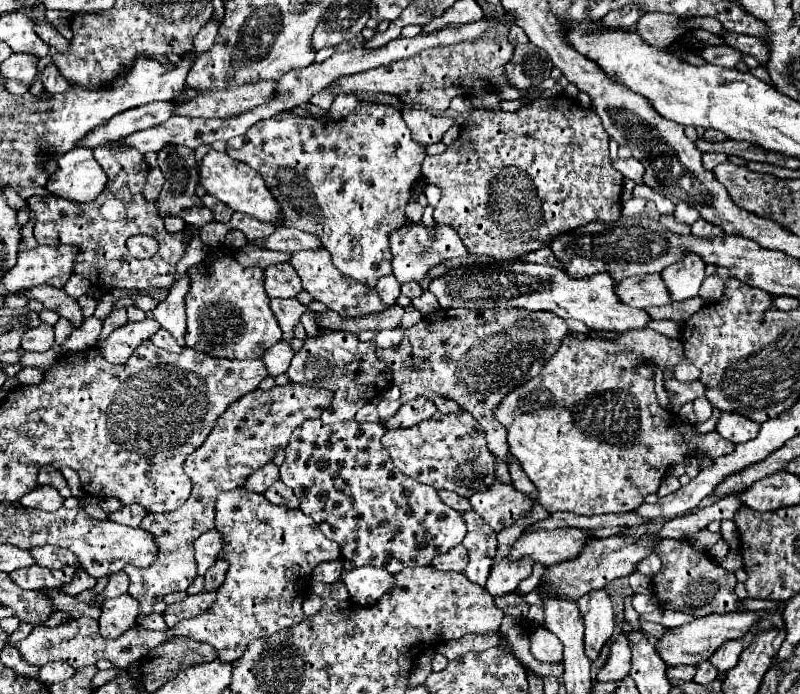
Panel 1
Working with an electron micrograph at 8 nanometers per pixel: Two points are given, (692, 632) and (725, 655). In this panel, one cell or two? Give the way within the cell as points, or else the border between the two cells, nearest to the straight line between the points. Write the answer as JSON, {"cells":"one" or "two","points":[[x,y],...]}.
{"cells":"two","points":[[709,661],[712,654],[715,654],[716,650],[721,645],[724,645],[724,642],[743,638],[750,631]]}

